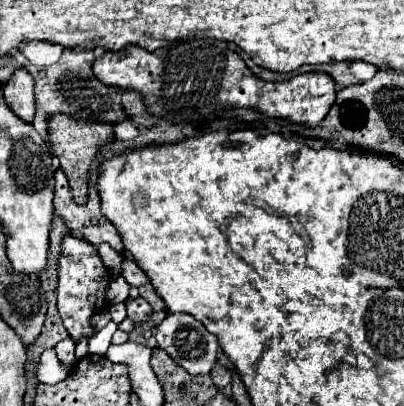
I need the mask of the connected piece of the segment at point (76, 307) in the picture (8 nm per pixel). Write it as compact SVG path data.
M66 235L60 249L60 261L58 261L58 311L62 317L62 323L70 337L78 343L82 337L94 335L92 317L108 307L106 289L110 283L110 273L104 267L98 251L94 245L88 245L84 239L76 239L72 235Z

